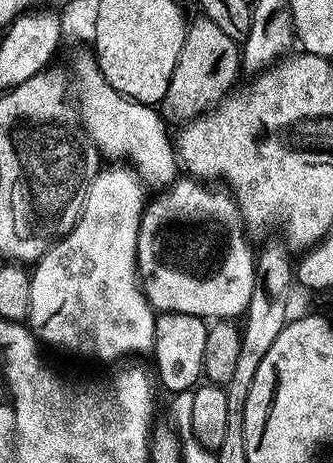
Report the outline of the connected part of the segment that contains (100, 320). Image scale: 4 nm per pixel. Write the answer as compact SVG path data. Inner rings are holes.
M125 164L111 165L114 165L111 169L99 168L92 179L82 214L72 231L61 237L33 266L30 275L32 307L28 328L43 346L51 345L66 353L87 353L98 361L121 362L133 358L130 357L133 353L146 355L151 352L156 313L146 301L138 275L137 235L144 208L142 179L133 168Z

